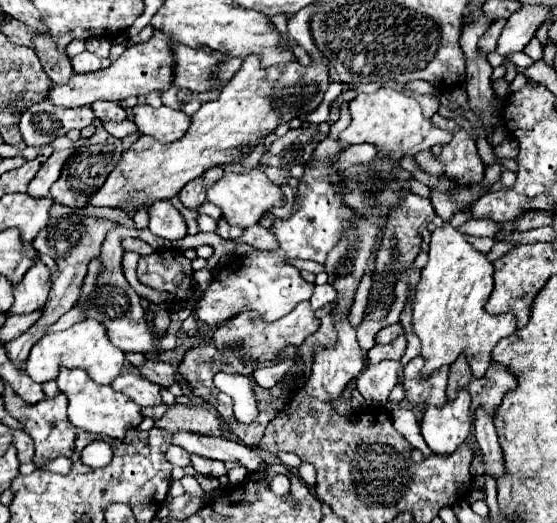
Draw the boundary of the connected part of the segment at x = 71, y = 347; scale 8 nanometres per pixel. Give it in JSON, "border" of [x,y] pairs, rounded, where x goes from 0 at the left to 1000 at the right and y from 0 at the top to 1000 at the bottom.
{"border":[[[160,608],[160,612],[149,612],[149,616],[138,616],[135,623],[113,631],[113,635],[99,635],[99,639],[77,642],[56,665],[56,677],[48,685],[45,707],[56,719],[56,727],[63,727],[70,734],[99,727],[106,719],[110,700],[117,700],[117,704],[149,704],[167,730],[199,734],[217,715],[221,692],[224,692],[221,673],[196,654],[185,620],[178,620],[174,612]]]}

